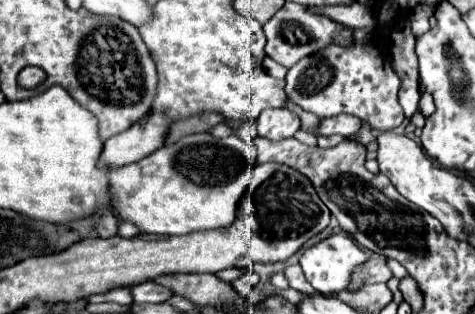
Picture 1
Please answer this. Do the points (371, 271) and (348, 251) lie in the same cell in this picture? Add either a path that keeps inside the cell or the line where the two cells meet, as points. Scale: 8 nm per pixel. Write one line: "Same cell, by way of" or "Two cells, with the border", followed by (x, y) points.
Two cells, with the border (350, 290), (351, 283), (353, 281), (353, 273), (355, 272), (355, 269), (357, 269), (357, 267), (364, 265), (369, 260), (369, 252)

